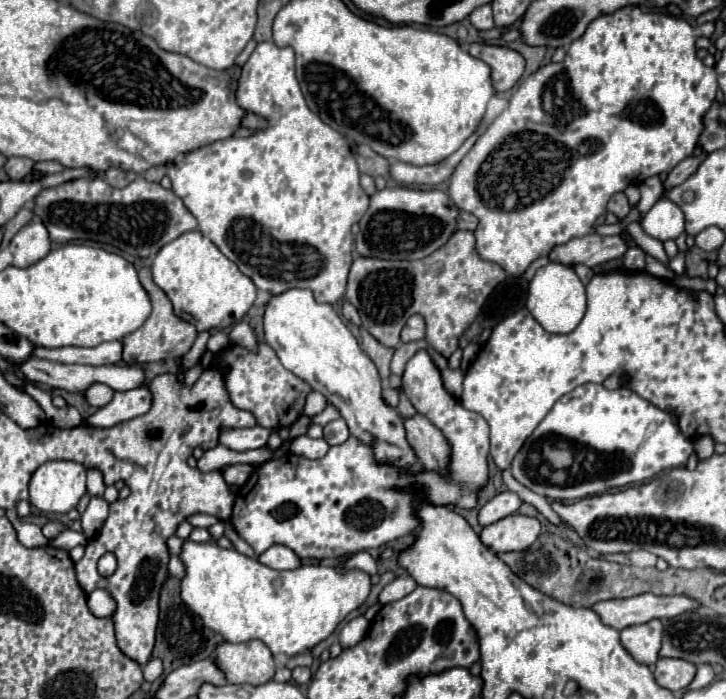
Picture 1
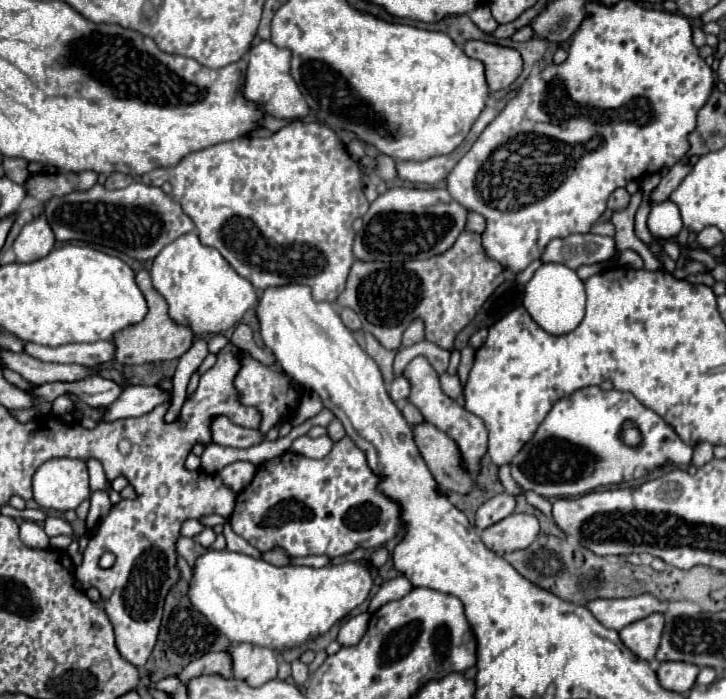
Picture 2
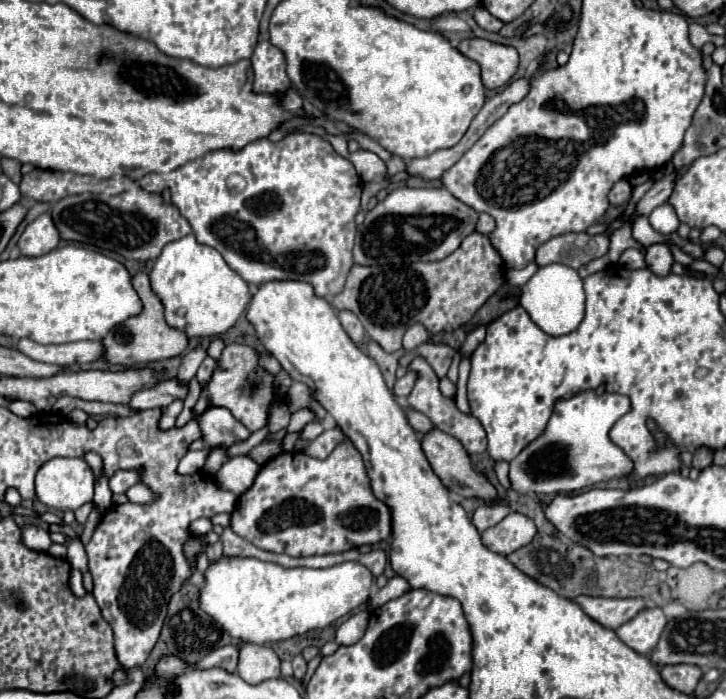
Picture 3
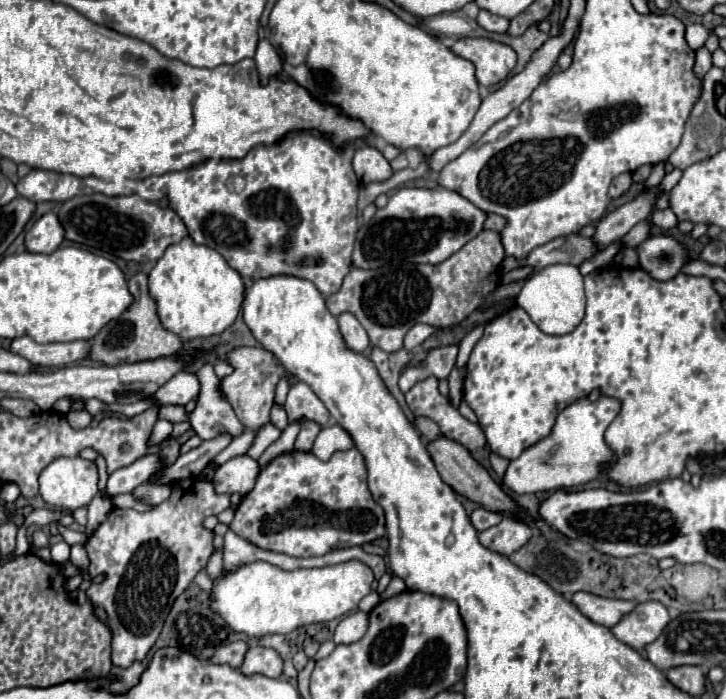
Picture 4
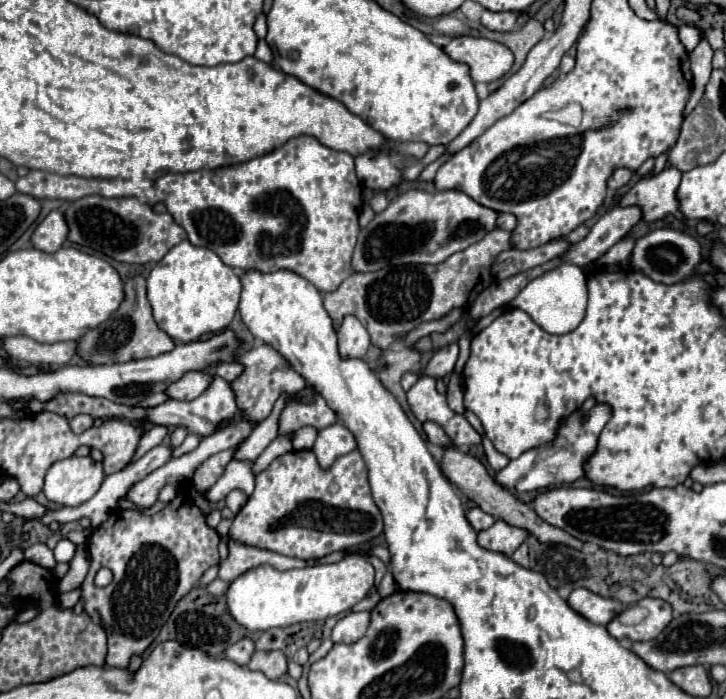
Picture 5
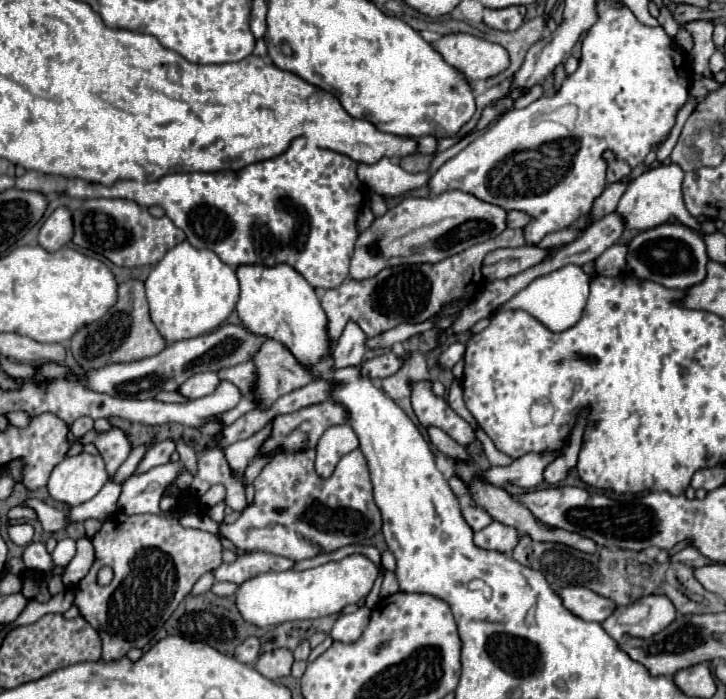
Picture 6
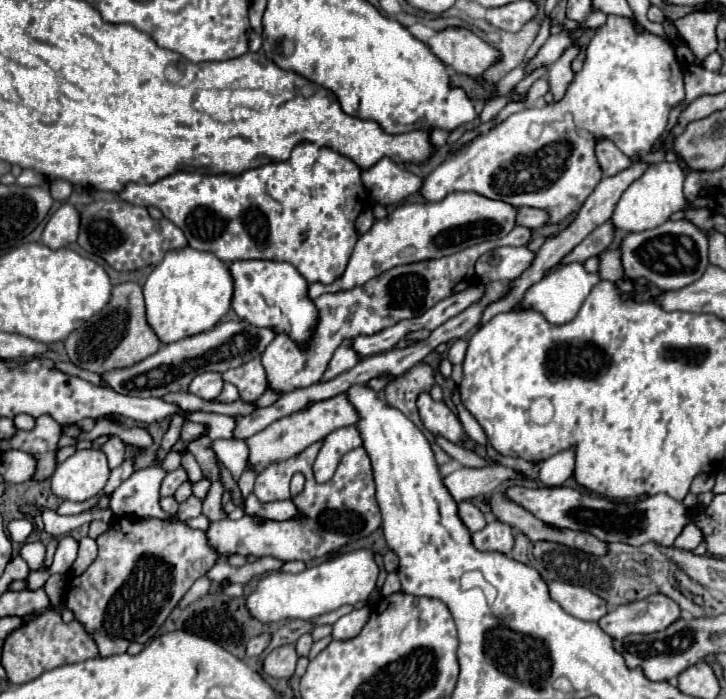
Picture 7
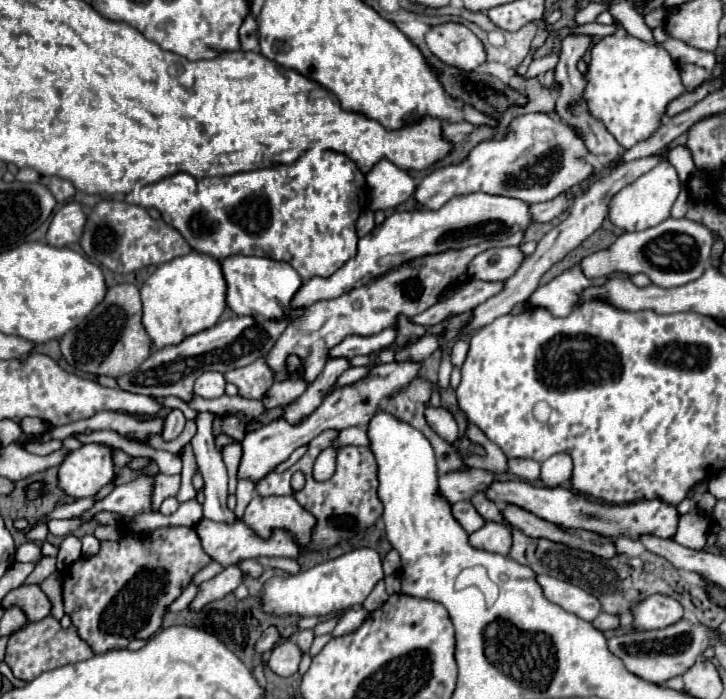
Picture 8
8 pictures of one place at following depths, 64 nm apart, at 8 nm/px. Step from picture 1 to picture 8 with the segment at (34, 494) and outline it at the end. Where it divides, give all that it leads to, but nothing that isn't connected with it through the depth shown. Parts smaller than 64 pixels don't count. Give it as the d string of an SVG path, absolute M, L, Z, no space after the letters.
M84 444L70 452L58 470L58 486L74 498L90 498L114 478L112 450L106 444Z

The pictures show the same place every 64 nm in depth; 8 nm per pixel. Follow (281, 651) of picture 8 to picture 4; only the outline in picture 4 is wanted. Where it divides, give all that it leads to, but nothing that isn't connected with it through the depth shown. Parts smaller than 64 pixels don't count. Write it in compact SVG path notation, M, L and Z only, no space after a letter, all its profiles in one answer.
M256 644L250 646L246 660L242 664L242 672L246 674L264 674L268 678L280 678L284 668L284 660L272 648L260 648Z

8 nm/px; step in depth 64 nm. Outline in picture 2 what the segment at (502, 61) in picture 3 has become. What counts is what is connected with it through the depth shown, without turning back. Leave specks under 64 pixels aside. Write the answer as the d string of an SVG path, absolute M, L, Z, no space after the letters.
M468 40L464 52L476 58L486 68L486 82L492 92L508 88L522 72L522 56L514 48L488 44L482 40Z

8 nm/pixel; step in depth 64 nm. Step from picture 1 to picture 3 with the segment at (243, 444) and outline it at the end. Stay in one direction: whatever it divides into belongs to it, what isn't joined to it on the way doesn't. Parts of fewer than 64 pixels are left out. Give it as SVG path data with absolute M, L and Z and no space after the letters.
M208 406L202 414L196 416L196 422L202 430L202 440L206 444L230 446L232 442L248 438L248 428L238 422L228 408Z

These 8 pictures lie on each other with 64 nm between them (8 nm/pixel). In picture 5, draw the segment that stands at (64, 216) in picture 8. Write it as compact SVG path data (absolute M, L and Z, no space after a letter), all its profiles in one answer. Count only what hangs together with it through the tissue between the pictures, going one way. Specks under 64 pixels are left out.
M52 210L32 234L34 248L42 252L56 252L66 238L68 238L68 224L60 210Z

